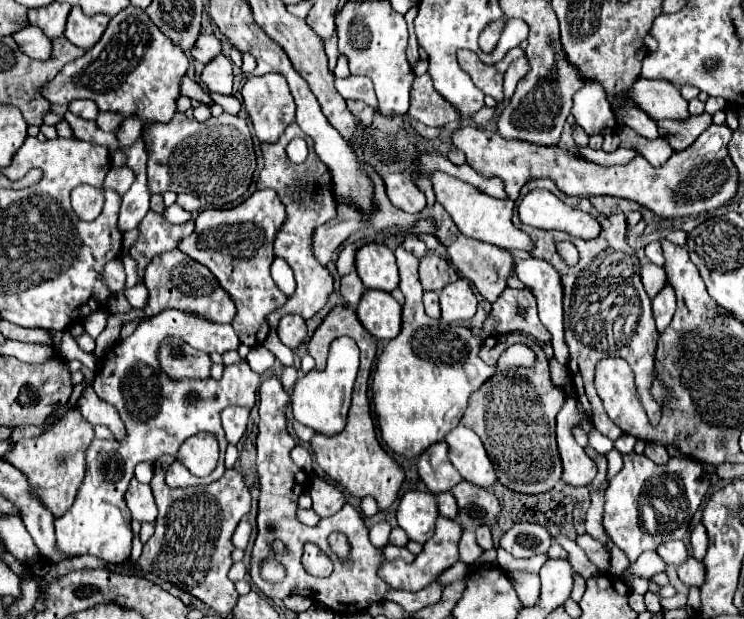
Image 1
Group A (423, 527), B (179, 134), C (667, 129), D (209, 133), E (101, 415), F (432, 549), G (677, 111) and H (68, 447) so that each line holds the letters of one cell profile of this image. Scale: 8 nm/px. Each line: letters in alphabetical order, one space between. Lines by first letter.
A
B D
C
E
F
G
H

